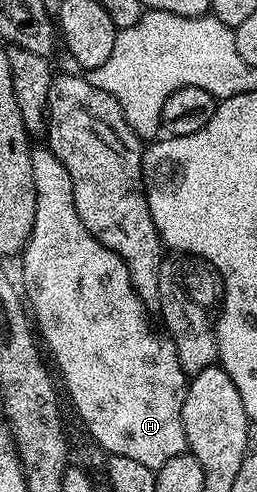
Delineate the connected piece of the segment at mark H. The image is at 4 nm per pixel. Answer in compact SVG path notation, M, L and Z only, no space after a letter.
M34 147L32 153L37 191L35 226L19 261L23 296L35 317L36 331L47 352L49 347L55 368L57 363L58 370L65 375L69 400L86 430L93 435L90 436L92 443L109 456L135 458L135 462L143 462L148 468L161 468L163 462L186 451L181 411L187 377L179 366L175 346L164 331L149 328L150 309L139 298L123 258L103 246L103 242L96 240L87 226L83 226L76 213L67 166L63 166L61 159L48 147Z

